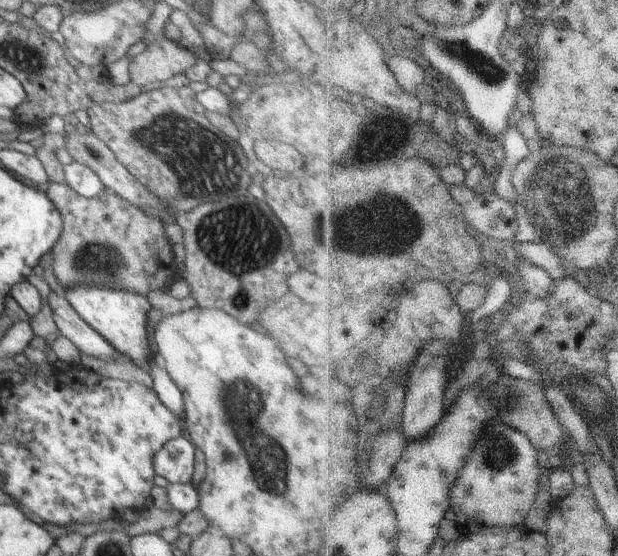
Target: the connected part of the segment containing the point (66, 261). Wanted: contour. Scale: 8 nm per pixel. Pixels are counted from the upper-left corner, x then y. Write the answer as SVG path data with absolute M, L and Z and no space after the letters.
M49 183L46 194L63 220L63 232L50 250L53 256L52 269L63 291L73 286L101 286L147 296L150 291L159 292L175 283L173 280L179 270L166 224L148 216L142 209L133 206L110 189L88 199L75 192L68 184Z

